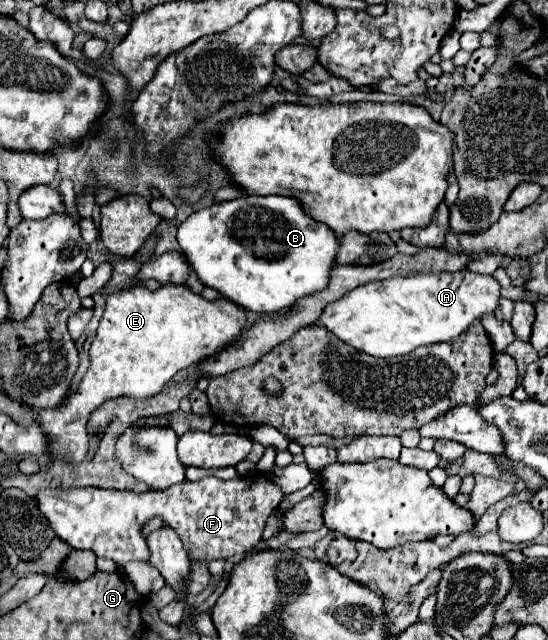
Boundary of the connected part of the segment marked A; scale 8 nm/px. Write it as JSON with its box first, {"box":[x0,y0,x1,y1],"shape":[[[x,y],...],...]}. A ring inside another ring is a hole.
{"box":[317,271,501,357],"shape":[[[413,271],[393,279],[361,285],[323,309],[317,323],[333,331],[359,351],[373,357],[397,357],[417,347],[435,343],[453,343],[475,321],[495,313],[501,301],[501,283],[493,275],[461,271]]]}

